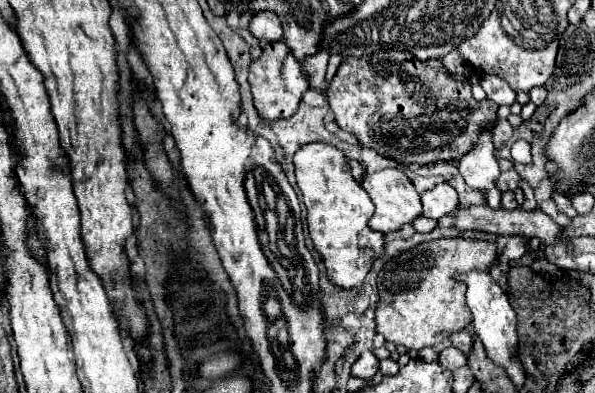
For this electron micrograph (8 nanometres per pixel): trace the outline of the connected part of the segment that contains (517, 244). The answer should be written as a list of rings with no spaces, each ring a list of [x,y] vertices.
[[[520,235],[510,237],[508,243],[502,249],[502,255],[500,255],[502,257],[500,259],[500,269],[506,269],[508,267],[508,261],[520,259],[522,255],[526,255],[526,241],[524,241],[524,237],[520,237]]]

